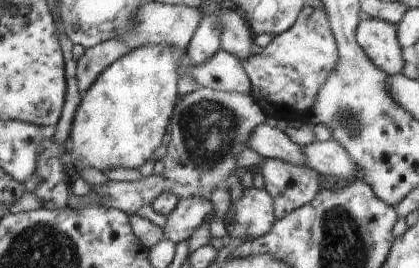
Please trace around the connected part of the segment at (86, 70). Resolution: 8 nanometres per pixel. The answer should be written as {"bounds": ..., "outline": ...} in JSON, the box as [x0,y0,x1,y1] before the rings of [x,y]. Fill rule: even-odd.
{"bounds":[75,39,130,93],"outline":[[[117,39],[105,40],[92,48],[87,48],[76,60],[75,73],[79,91],[85,93],[108,65],[130,51],[125,42]]]}

